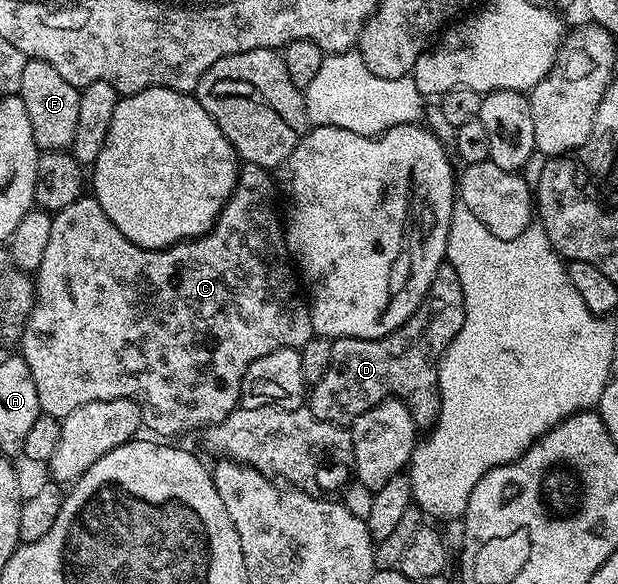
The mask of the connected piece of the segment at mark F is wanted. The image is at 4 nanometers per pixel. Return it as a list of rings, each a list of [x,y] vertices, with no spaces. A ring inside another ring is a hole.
[[[31,58],[25,59],[22,70],[22,86],[19,93],[30,114],[30,130],[34,130],[34,142],[37,148],[45,152],[63,152],[71,149],[74,134],[78,134],[78,102],[80,89],[74,87],[50,62]]]

